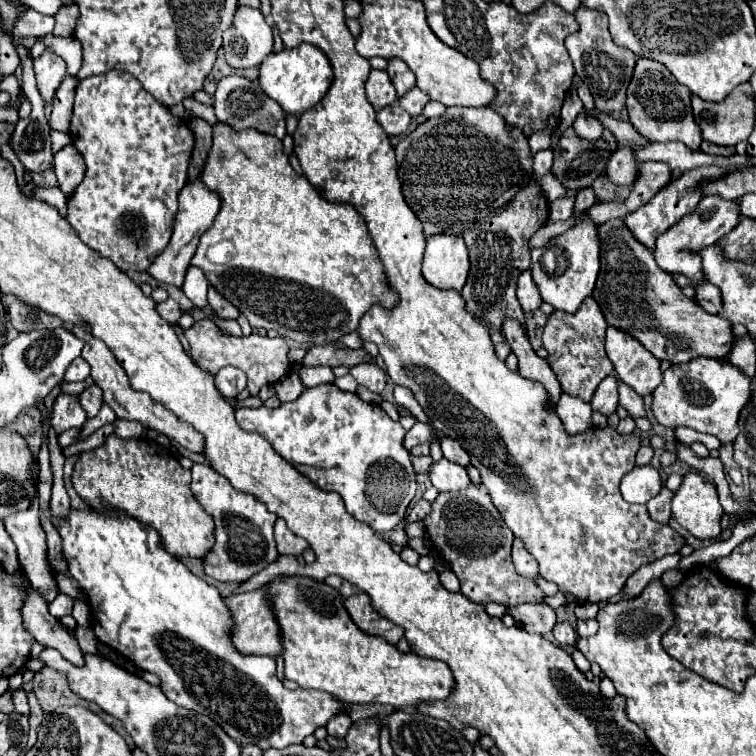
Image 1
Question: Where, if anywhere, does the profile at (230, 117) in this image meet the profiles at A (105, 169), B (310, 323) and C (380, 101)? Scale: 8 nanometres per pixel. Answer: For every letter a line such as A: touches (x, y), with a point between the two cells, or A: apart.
A: apart
B: touches (249, 127)
C: apart

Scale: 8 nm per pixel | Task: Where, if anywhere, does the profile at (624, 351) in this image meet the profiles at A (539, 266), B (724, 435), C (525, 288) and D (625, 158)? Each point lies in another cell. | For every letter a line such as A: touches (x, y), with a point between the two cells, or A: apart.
A: apart
B: touches (658, 384)
C: apart
D: apart

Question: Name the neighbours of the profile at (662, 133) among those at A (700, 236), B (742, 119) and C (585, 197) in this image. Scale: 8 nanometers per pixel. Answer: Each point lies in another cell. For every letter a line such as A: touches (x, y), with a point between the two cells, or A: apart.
A: apart
B: touches (694, 118)
C: apart

